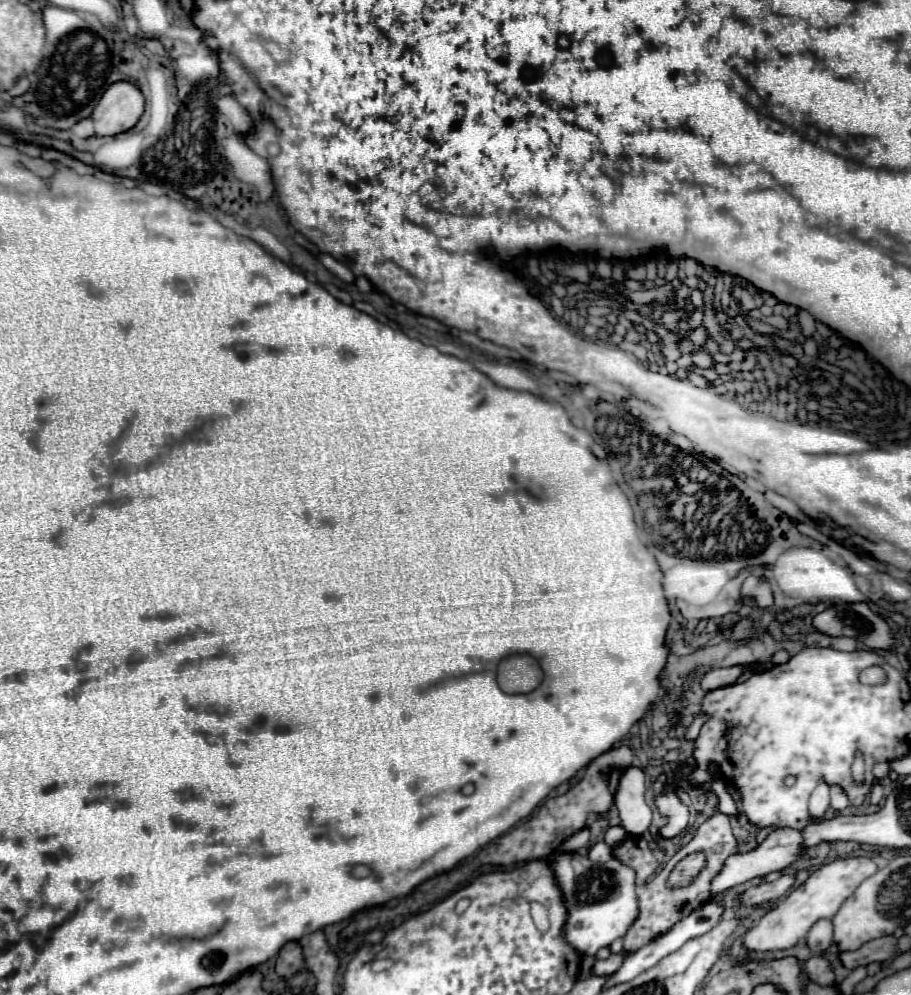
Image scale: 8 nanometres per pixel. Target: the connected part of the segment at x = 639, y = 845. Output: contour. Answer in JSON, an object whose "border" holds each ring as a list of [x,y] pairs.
{"border":[[[630,835],[622,845],[618,845],[614,849],[614,857],[620,859],[622,863],[630,865],[632,869],[636,869],[638,885],[644,885],[658,869],[658,863],[656,863],[652,851],[648,849],[648,843],[636,835]]]}

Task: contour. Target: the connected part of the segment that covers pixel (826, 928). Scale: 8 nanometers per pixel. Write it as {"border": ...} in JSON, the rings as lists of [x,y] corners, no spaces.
{"border":[[[820,919],[812,925],[812,929],[808,931],[806,943],[810,947],[812,953],[822,953],[830,947],[832,943],[832,921],[830,919]]]}

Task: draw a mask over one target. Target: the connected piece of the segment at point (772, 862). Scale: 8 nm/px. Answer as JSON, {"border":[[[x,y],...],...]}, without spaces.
{"border":[[[774,829],[764,839],[764,843],[758,845],[754,851],[750,851],[750,853],[738,853],[738,855],[732,855],[732,857],[726,859],[724,869],[712,879],[712,889],[710,889],[712,897],[716,897],[716,895],[720,895],[720,893],[724,893],[728,889],[732,889],[732,887],[738,887],[738,885],[742,885],[742,883],[746,883],[746,881],[750,881],[754,877],[764,877],[770,871],[782,871],[782,869],[786,869],[788,865],[796,863],[802,857],[804,849],[806,847],[802,845],[802,833],[800,831],[796,831],[796,829]]]}

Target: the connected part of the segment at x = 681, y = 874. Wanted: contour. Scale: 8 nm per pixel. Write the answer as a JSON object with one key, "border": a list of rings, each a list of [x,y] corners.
{"border":[[[694,853],[694,855],[686,855],[670,873],[668,877],[668,887],[670,889],[678,889],[678,887],[686,887],[694,881],[694,877],[706,867],[706,855],[704,853]]]}

